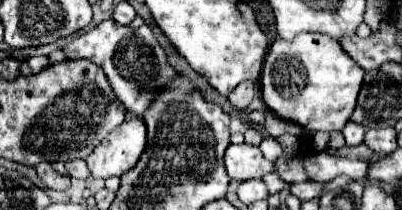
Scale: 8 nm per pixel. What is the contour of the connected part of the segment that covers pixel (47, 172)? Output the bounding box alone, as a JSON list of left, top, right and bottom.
[35,162,69,190]

